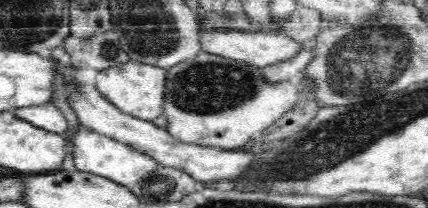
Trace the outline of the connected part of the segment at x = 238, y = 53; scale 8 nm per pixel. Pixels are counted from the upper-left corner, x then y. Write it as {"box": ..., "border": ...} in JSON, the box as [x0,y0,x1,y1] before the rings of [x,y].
{"box":[203,32,304,68],"border":[[[212,32],[212,34],[203,34],[203,50],[224,58],[231,58],[238,62],[253,66],[254,68],[264,68],[268,66],[278,66],[284,62],[294,60],[304,52],[304,43],[292,39],[288,35],[282,34],[242,34],[241,32]]]}

